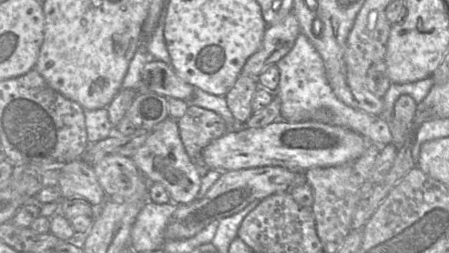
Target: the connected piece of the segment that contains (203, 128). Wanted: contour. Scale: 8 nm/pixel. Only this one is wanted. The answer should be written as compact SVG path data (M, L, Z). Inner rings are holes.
M190 104L177 125L185 150L203 177L210 168L202 159L202 150L229 131L225 120L212 110Z

